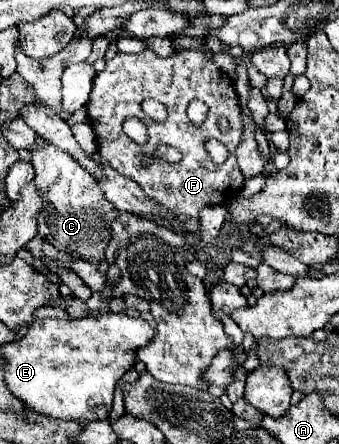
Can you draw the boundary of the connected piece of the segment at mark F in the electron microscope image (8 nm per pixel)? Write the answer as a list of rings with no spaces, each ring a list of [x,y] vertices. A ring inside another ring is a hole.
[[[144,49],[140,53],[118,53],[106,63],[104,71],[94,77],[86,113],[98,139],[100,157],[104,157],[104,161],[108,161],[114,171],[136,181],[144,189],[144,193],[150,199],[158,201],[164,209],[188,217],[198,217],[202,207],[224,205],[238,197],[236,193],[244,185],[244,175],[234,157],[234,149],[242,141],[244,133],[244,123],[240,119],[240,101],[230,75],[226,75],[222,69],[216,69],[210,51],[184,49],[166,59],[158,57],[150,49]],[[144,99],[160,101],[166,107],[168,117],[164,121],[150,119],[140,107]],[[192,99],[200,99],[208,105],[208,115],[202,125],[196,125],[186,117],[186,107]],[[130,115],[140,117],[148,125],[150,137],[144,145],[134,143],[122,131],[122,123]],[[220,119],[228,121],[228,131],[220,131]],[[206,139],[218,139],[228,147],[230,155],[222,165],[212,163],[210,155],[204,149]],[[160,143],[176,147],[184,155],[182,161],[172,165],[152,157]]]

